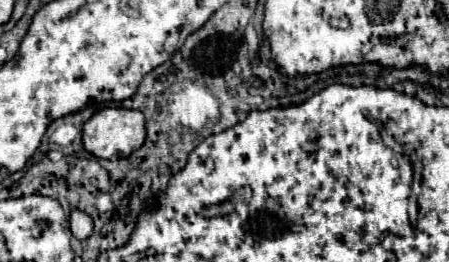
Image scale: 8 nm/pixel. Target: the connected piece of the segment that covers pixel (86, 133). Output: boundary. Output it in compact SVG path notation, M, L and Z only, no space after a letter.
M104 108L92 114L90 120L82 126L84 148L96 158L106 158L106 160L130 156L134 150L138 150L144 144L144 138L146 138L146 126L144 126L144 114L140 110Z

